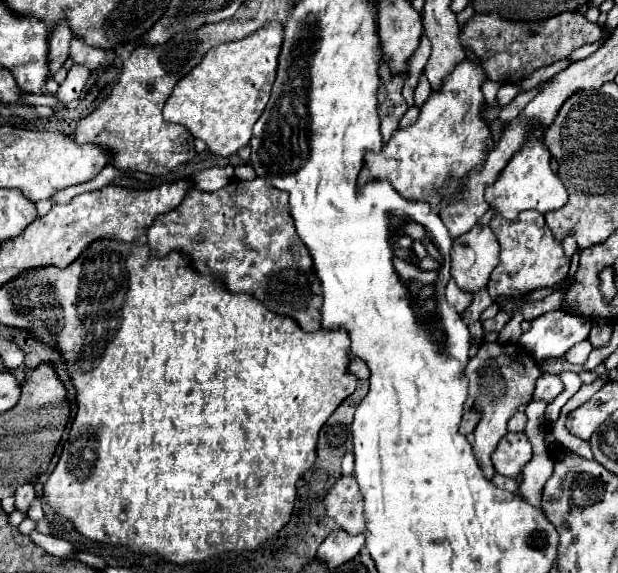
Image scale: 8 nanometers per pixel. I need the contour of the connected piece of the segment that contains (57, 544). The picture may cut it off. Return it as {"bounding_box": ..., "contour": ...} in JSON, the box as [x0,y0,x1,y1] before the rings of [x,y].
{"bounding_box":[30,529,78,557],"contour":[[[36,529],[30,533],[30,537],[32,537],[32,541],[34,541],[38,547],[42,547],[46,553],[56,555],[56,557],[66,557],[66,555],[76,555],[76,553],[78,553],[78,549],[70,547],[64,539],[54,539],[52,535],[42,535],[42,533],[36,531]]]}

